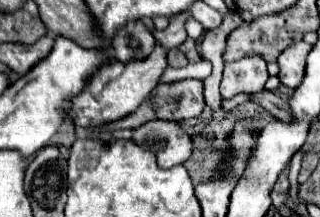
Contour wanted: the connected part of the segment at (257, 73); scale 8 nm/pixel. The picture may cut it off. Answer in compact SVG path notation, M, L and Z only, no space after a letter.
M248 55L246 59L225 64L220 95L222 99L230 99L239 93L256 93L264 87L266 79L266 61L260 55Z

